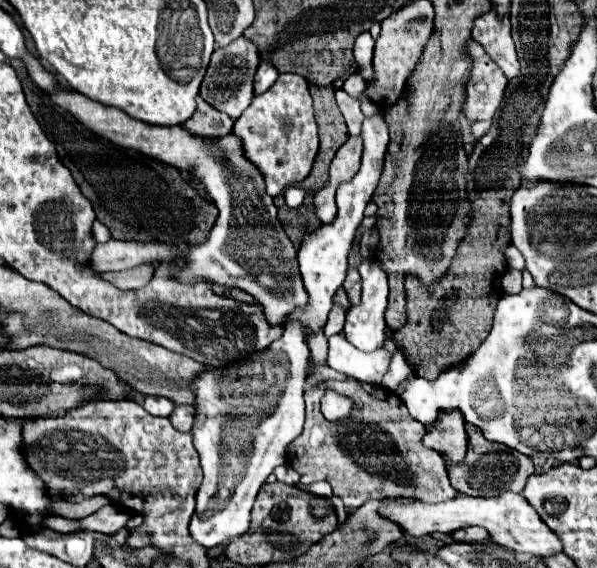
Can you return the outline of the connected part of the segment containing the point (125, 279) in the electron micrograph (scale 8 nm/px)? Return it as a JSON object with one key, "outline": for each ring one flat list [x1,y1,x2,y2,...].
{"outline":[[146,263,134,269,126,269,126,271,116,271,116,273,100,273,100,277,104,281,110,281,112,285,116,285,122,291,130,291,130,289,140,289,144,287,152,277,154,277,154,265]]}

